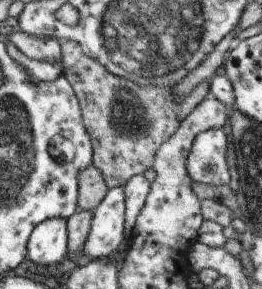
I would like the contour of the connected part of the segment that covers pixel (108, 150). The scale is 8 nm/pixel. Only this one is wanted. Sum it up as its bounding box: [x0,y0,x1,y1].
[57,39,180,189]

